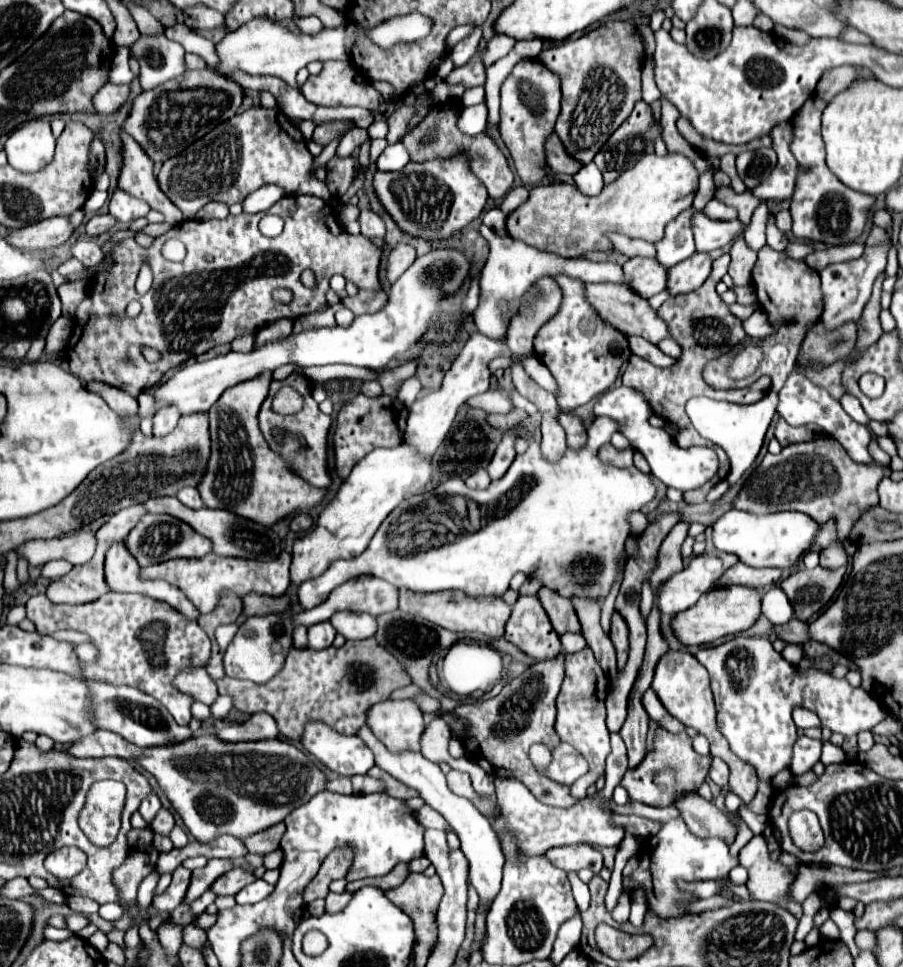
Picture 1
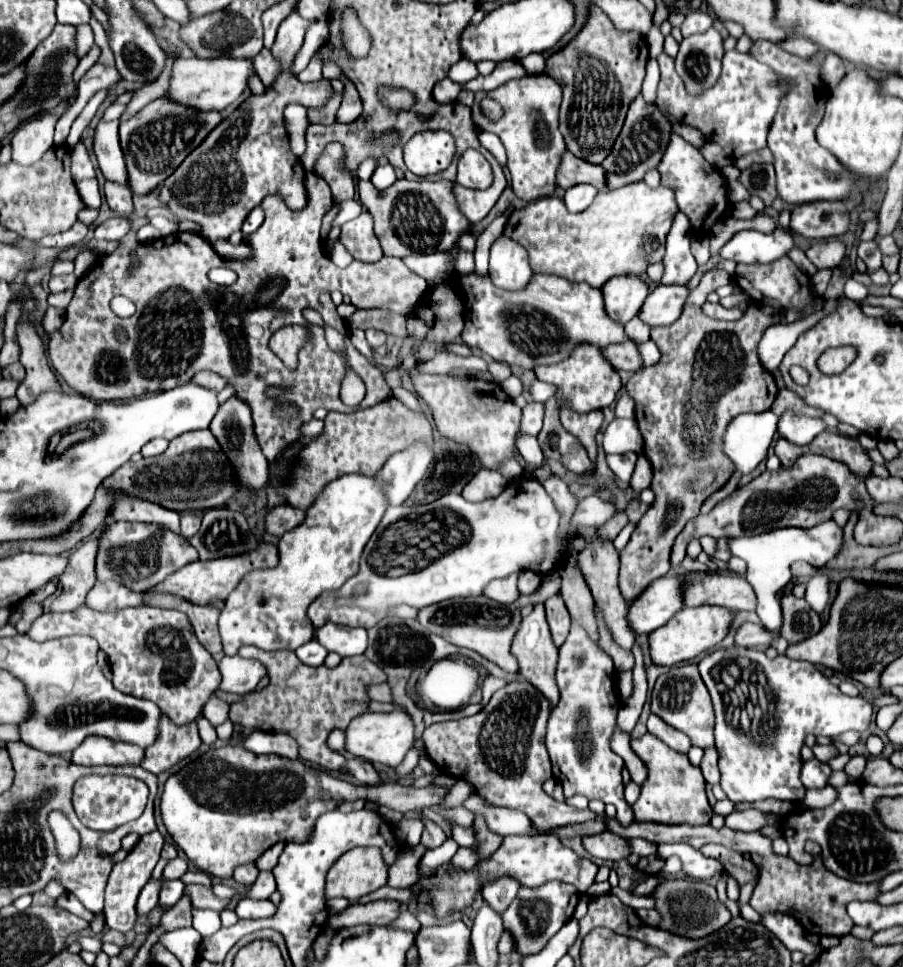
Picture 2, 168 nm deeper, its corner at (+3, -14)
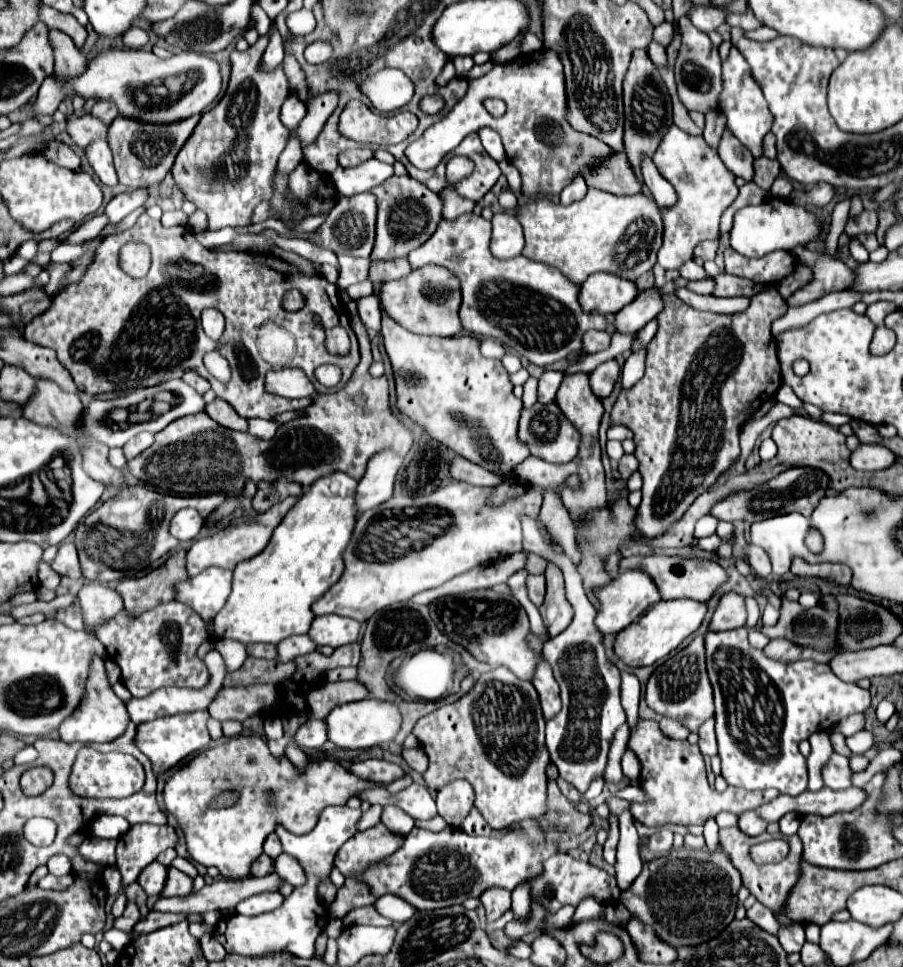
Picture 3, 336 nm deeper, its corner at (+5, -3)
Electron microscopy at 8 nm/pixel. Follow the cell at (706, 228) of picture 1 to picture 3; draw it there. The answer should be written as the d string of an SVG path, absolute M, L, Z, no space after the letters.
M768 197L760 205L742 207L734 215L734 225L730 231L730 245L734 251L742 253L744 257L764 257L772 251L790 251L798 245L808 245L814 241L822 231L822 221L808 209L800 207L792 201L784 201L780 197Z

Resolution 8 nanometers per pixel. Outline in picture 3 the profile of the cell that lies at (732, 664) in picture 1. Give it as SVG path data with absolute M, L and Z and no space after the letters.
M746 627L706 633L706 665L714 687L722 775L732 787L774 787L792 797L800 795L806 791L808 769L798 743L870 707L870 691L840 681L828 665L802 659L778 663L764 657L760 649L750 647Z

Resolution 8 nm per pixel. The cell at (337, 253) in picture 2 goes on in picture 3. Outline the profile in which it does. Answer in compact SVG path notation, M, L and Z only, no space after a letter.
M338 257L340 261L340 277L338 277L338 287L346 289L354 283L360 283L368 277L370 269L370 259L356 259L356 257Z

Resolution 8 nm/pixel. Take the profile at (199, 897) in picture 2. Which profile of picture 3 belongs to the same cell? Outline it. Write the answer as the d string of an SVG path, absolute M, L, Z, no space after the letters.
M168 867L168 879L164 883L160 897L180 897L180 895L188 895L190 891L192 891L192 879L180 873L178 869Z

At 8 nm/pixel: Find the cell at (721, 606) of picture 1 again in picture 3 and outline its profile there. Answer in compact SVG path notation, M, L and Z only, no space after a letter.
M674 599L674 601L658 601L652 605L644 617L638 617L632 625L622 629L614 639L614 653L632 669L646 667L668 655L676 649L690 633L694 633L706 615L706 605L692 599Z

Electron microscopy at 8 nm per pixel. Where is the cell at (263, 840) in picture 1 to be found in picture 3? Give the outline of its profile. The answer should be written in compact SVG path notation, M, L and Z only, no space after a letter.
M270 833L264 841L264 853L270 855L272 859L276 859L280 853L282 853L282 845L280 845L280 839L276 837L276 833Z

